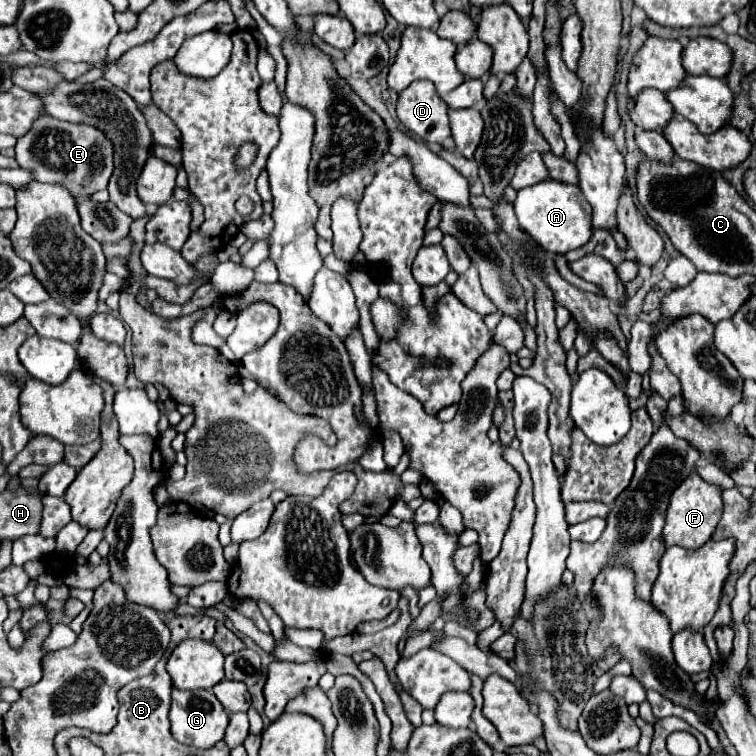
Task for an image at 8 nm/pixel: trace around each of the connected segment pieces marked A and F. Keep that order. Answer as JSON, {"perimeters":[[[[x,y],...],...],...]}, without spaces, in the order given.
{"perimeters":[[[[551,178],[519,190],[517,200],[513,202],[513,210],[519,226],[537,242],[539,248],[547,250],[549,254],[567,254],[569,250],[587,244],[593,234],[591,206],[583,198],[581,190],[577,186],[569,186]]],[[[697,472],[689,474],[689,478],[671,494],[669,508],[665,514],[663,540],[665,546],[683,546],[683,548],[701,548],[715,532],[715,526],[721,518],[721,488],[707,484]]]]}

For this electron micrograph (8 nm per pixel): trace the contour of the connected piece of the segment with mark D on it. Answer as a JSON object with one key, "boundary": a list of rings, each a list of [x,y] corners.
{"boundary":[[[427,80],[409,84],[397,102],[397,116],[401,124],[423,138],[425,142],[443,144],[451,136],[447,104],[435,92],[435,86]]]}

